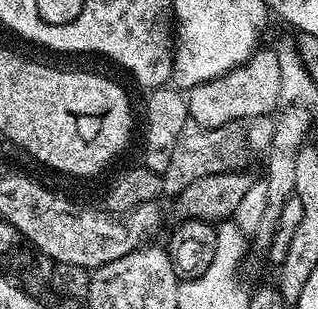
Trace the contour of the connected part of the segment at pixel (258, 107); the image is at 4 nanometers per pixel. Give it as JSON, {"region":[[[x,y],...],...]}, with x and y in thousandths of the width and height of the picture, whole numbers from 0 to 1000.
{"region":[[[824,152],[802,165],[767,207],[748,210],[730,230],[717,230],[704,246],[645,262],[594,288],[585,343],[597,362],[594,388],[607,401],[642,417],[673,417],[730,398],[736,388],[858,369],[858,353],[877,346],[884,324],[881,191],[858,155],[833,159],[833,152]]]}

